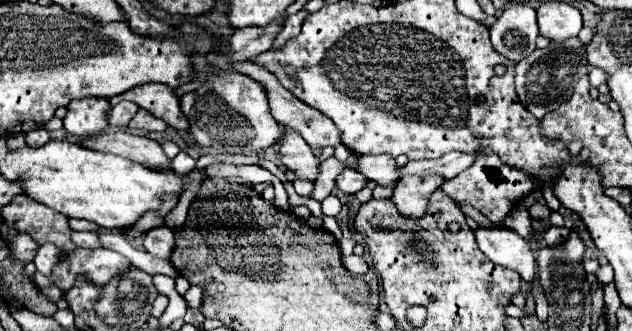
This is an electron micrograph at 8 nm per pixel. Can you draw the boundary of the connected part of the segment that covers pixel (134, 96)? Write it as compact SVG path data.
M139 85L127 93L115 95L109 99L111 105L117 105L121 101L133 101L139 107L147 109L149 113L155 113L155 117L163 119L173 129L189 129L189 123L179 107L179 99L171 93L171 87L167 85Z

